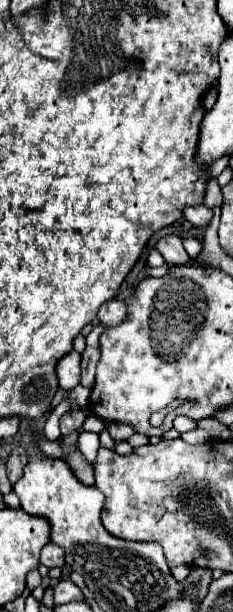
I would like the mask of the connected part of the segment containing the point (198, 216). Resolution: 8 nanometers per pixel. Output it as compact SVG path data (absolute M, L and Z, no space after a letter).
M204 204L190 206L190 208L184 208L184 218L194 226L206 226L212 220L212 210Z

